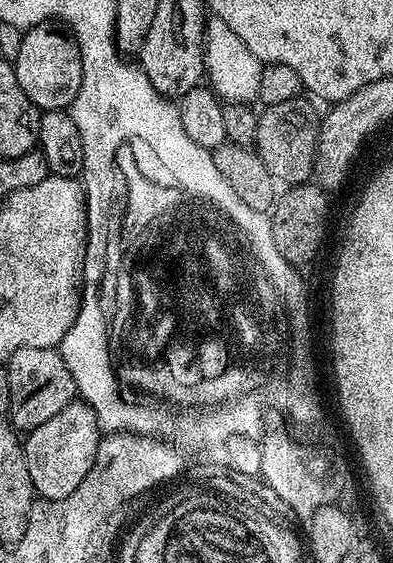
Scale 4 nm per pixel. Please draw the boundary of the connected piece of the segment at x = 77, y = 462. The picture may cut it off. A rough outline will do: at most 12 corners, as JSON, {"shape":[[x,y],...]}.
{"shape":[[70,402],[26,435],[40,499],[56,502],[93,468],[95,413]]}

